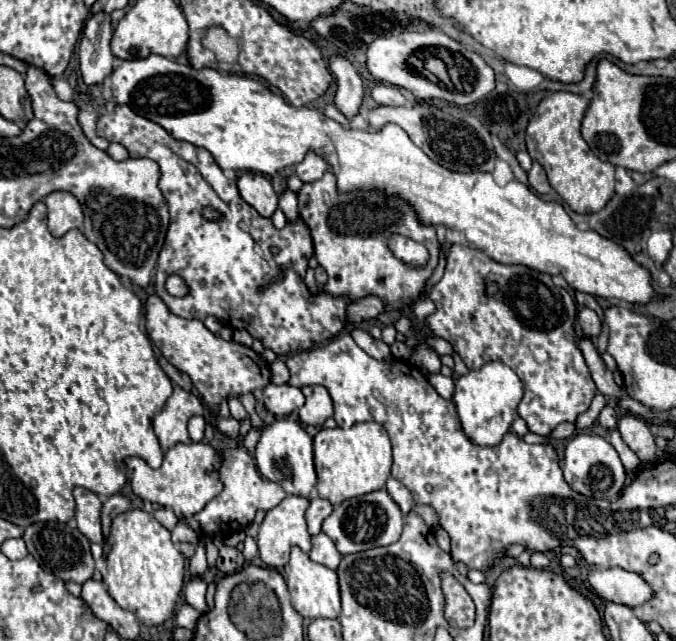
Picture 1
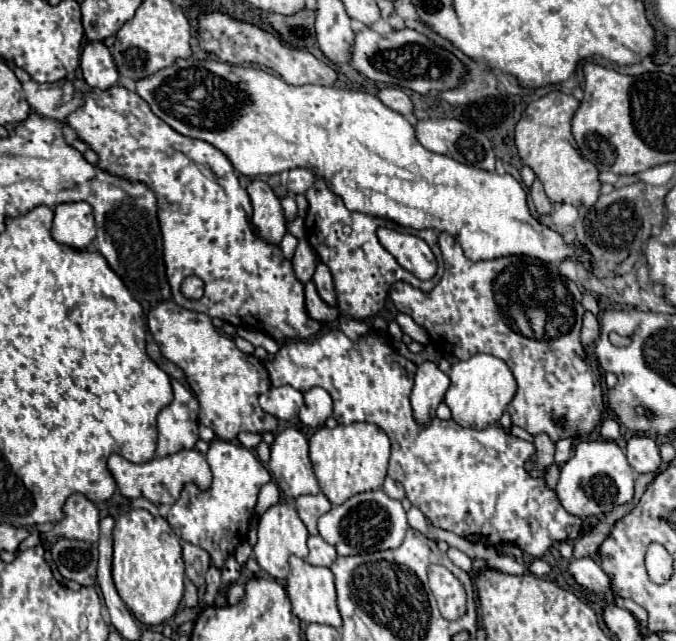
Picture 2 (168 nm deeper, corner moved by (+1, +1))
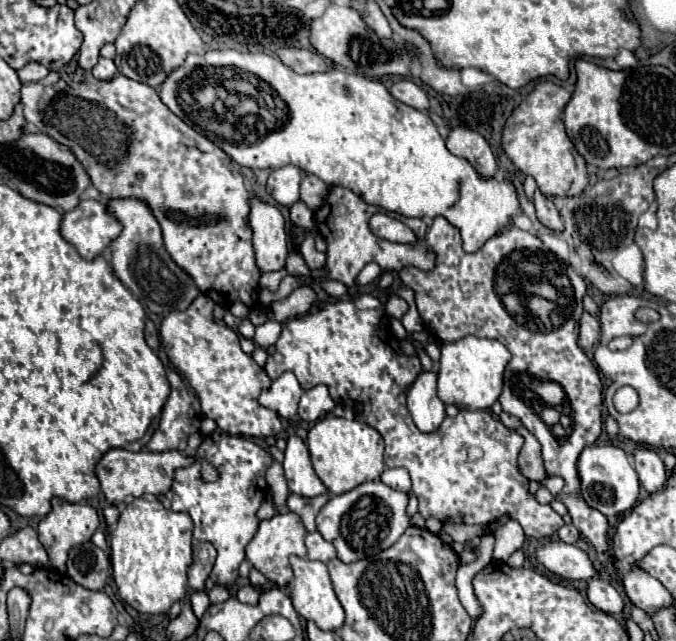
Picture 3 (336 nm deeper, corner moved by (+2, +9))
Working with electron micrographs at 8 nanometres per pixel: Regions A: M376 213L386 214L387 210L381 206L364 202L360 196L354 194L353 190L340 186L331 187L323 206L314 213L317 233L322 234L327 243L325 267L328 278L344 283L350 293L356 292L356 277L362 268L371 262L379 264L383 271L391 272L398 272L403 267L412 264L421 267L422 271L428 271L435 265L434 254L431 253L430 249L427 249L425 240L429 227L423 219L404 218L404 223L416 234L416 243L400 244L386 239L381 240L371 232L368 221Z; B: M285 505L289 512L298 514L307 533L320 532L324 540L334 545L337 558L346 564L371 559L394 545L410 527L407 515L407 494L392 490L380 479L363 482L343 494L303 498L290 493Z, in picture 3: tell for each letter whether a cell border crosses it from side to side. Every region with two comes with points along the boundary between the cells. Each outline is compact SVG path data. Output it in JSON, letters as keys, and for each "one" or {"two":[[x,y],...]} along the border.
{"A":"one","B":{"two":[[328,496],[315,515],[314,521],[317,530]]}}

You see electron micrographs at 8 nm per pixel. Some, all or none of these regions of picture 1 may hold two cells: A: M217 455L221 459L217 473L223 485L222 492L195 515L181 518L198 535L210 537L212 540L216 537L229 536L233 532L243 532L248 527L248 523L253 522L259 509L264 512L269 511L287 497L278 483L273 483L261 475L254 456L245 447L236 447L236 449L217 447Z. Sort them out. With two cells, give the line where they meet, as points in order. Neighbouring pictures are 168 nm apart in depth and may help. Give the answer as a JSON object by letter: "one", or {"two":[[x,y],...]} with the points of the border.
{"A":"one"}

